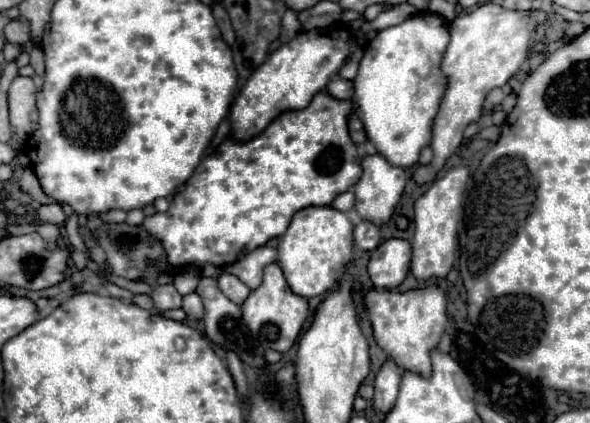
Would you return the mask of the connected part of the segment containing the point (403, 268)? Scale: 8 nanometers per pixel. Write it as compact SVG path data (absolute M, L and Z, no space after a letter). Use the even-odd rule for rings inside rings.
M407 239L383 241L369 259L367 271L375 287L395 289L403 283L411 261L411 243Z

